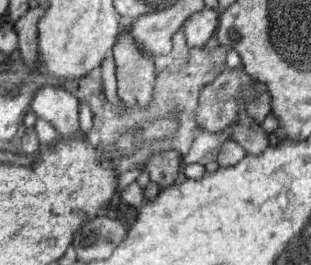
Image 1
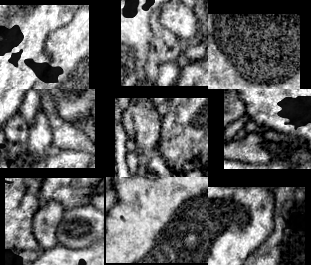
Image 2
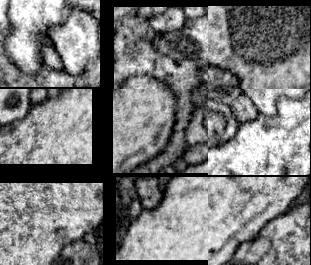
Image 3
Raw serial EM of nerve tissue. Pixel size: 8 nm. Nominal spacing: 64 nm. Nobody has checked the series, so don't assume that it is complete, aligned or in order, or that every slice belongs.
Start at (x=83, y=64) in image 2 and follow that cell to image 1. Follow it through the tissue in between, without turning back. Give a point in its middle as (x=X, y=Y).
(x=155, y=30)

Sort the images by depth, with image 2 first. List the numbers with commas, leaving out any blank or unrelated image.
2, 1, 3

